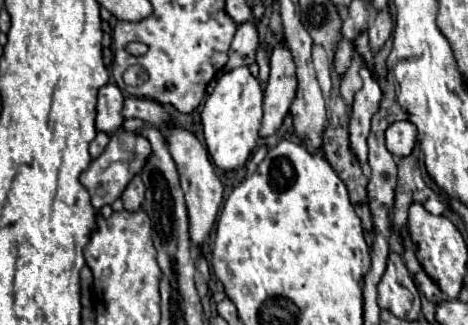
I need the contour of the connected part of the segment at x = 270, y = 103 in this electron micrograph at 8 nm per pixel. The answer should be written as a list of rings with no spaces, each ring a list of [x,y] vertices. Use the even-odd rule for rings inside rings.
[[[281,43],[271,53],[271,75],[265,85],[263,123],[259,129],[259,137],[269,137],[281,127],[295,99],[295,89],[297,89],[295,65],[287,45]]]

